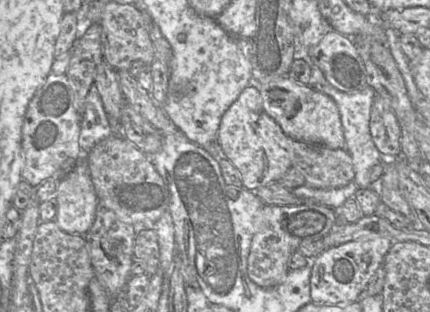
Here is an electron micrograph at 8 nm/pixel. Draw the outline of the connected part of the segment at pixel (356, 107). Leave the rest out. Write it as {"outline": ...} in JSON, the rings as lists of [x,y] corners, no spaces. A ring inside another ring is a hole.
{"outline":[[[311,65],[311,77],[309,85],[316,91],[326,94],[335,102],[341,119],[343,128],[345,150],[352,158],[353,168],[355,172],[354,182],[358,188],[373,188],[380,194],[380,179],[371,182],[369,173],[372,167],[382,162],[382,154],[375,146],[370,133],[371,109],[374,99],[377,95],[376,91],[369,85],[359,92],[346,93],[334,88],[325,78],[322,71]]]}

